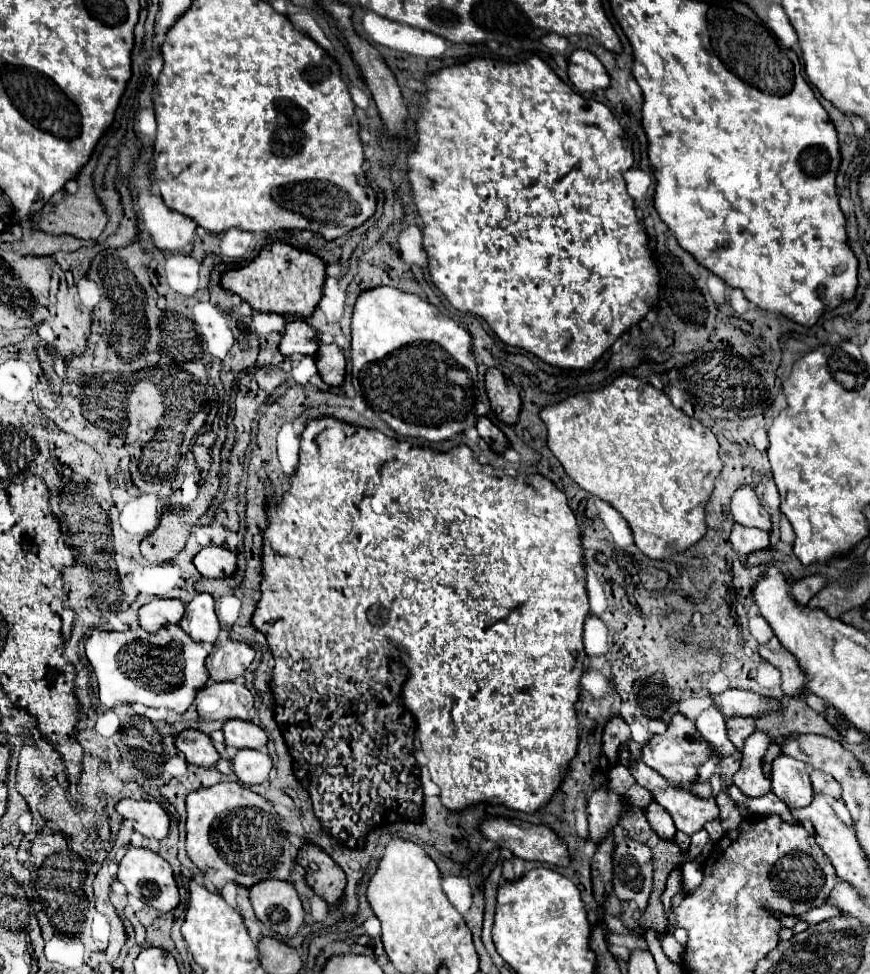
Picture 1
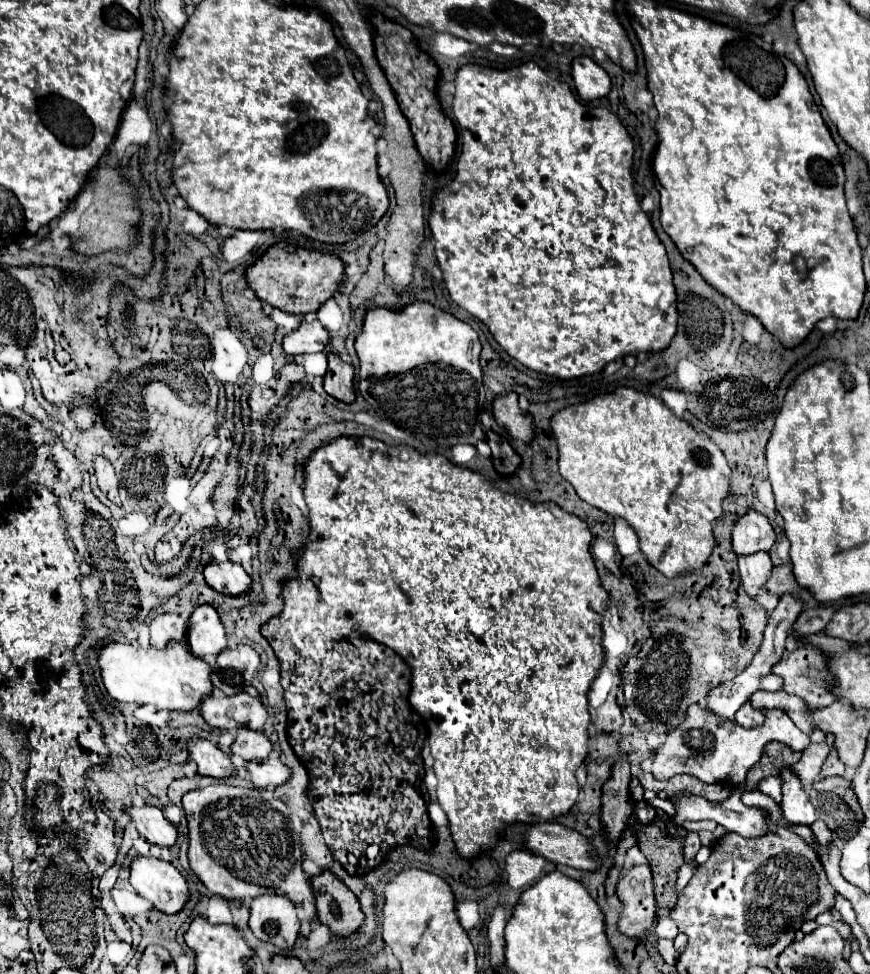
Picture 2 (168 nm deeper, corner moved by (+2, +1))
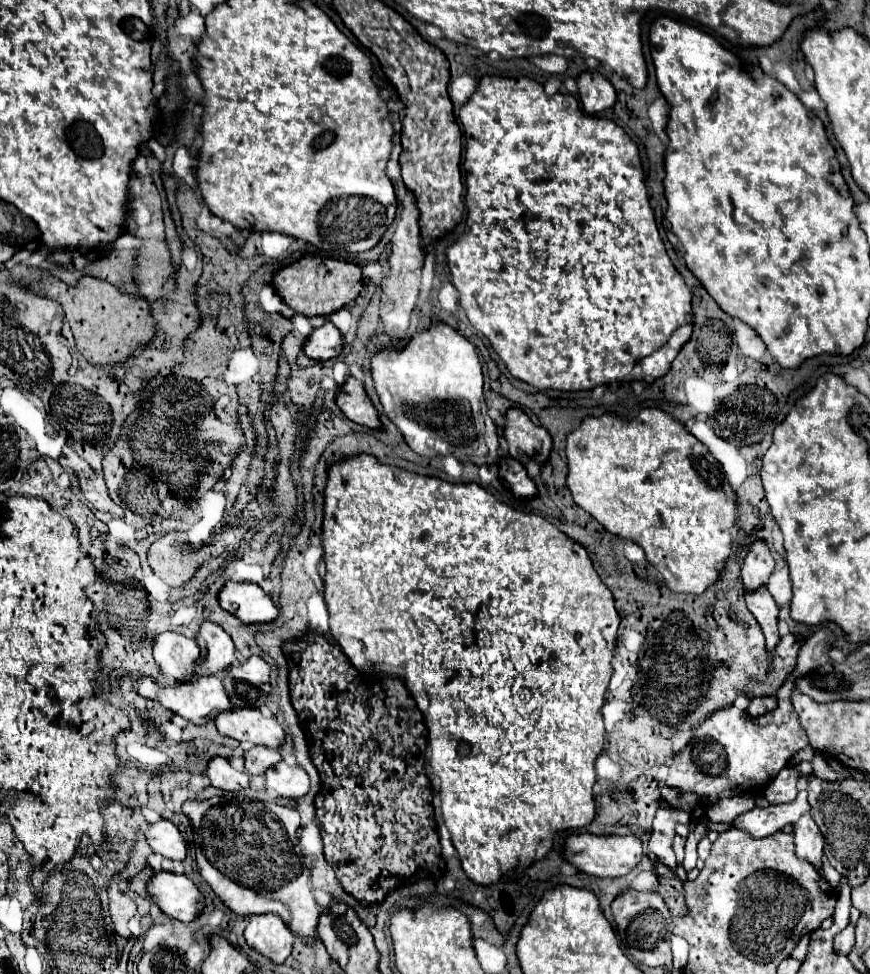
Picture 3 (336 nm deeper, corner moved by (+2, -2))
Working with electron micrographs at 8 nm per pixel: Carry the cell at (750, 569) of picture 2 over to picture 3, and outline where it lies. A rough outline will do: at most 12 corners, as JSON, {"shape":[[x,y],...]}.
{"shape":[[767,587],[745,595],[767,651],[779,643],[779,607]]}

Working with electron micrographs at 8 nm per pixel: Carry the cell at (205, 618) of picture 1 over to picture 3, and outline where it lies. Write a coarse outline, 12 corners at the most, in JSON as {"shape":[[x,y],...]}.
{"shape":[[203,623],[205,661],[197,675],[217,675],[235,663],[235,645],[223,627]]}

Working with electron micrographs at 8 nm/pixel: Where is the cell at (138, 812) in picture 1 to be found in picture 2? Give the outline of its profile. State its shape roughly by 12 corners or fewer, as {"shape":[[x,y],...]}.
{"shape":[[157,806],[125,810],[151,844],[173,846],[175,826]]}

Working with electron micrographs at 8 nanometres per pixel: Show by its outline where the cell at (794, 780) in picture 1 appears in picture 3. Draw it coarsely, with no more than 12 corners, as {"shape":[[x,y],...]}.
{"shape":[[811,815],[795,825],[795,855],[823,873],[823,835]]}

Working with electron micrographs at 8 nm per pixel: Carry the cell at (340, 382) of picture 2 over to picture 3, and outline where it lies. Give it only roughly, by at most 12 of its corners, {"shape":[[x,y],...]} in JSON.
{"shape":[[349,377],[337,405],[359,425],[383,429],[363,383]]}

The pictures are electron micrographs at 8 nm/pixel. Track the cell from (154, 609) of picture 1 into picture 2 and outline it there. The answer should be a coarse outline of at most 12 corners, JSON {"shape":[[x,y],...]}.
{"shape":[[175,612],[151,618],[151,646],[185,638],[185,620]]}

